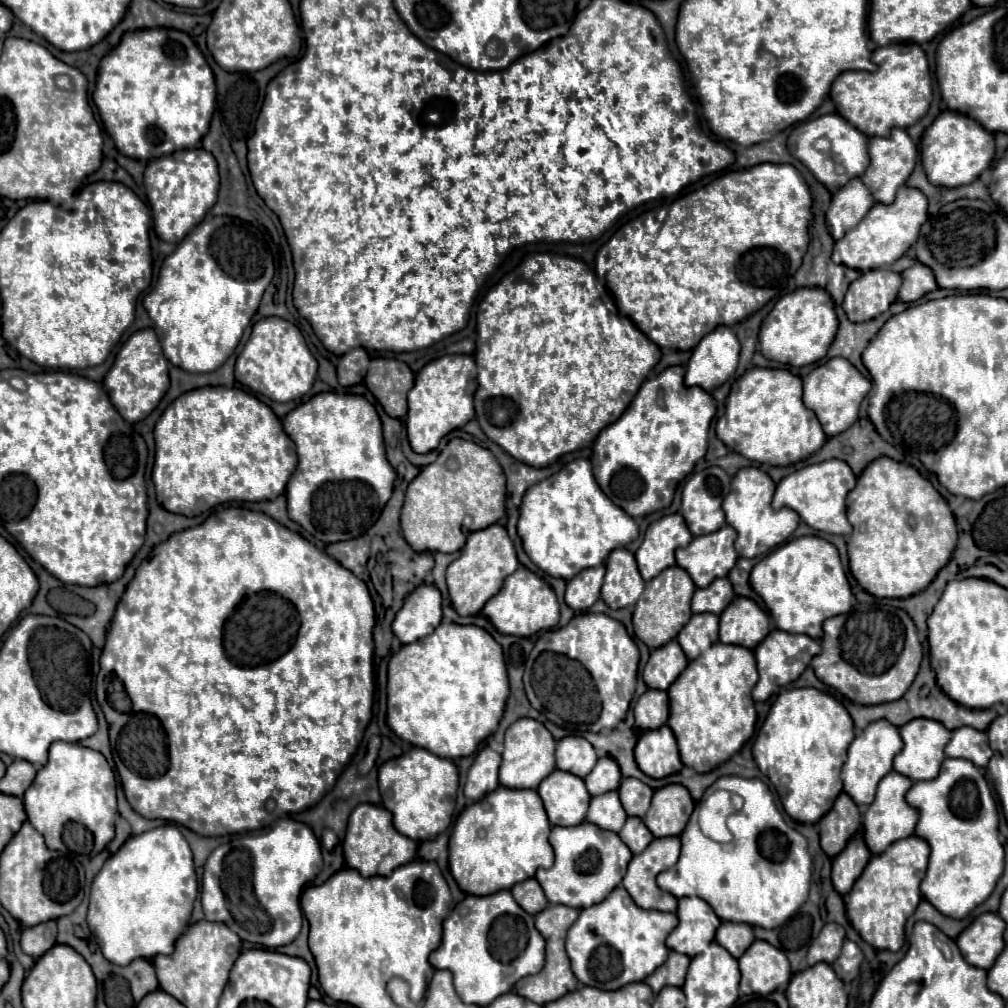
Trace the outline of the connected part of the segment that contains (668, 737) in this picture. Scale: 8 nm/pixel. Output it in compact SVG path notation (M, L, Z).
M668 725L654 731L644 731L636 743L634 753L640 771L652 779L668 777L684 767L674 733L668 729Z

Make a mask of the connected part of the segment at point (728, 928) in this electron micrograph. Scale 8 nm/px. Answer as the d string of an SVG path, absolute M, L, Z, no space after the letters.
M724 921L720 929L716 931L716 941L736 959L744 955L748 945L754 941L754 931L750 925L736 925L730 921Z

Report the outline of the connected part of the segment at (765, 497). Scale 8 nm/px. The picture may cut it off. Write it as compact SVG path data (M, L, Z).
M746 467L740 469L736 473L736 477L732 479L732 489L728 493L728 497L724 499L724 513L726 513L726 523L732 525L738 533L736 539L736 553L740 557L758 557L764 555L768 551L772 551L774 547L778 547L780 543L784 543L794 529L798 527L798 513L792 509L772 509L772 495L774 495L774 481L756 467Z

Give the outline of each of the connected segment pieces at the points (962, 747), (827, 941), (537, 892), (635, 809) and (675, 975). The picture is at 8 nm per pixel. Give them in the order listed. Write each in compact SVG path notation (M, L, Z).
M960 727L952 731L952 741L946 745L948 757L962 757L972 761L976 767L986 767L994 755L988 745L988 735L972 727Z
M826 923L820 935L814 938L807 951L808 965L816 965L820 961L832 963L840 955L844 943L844 929L838 923Z
M528 879L528 881L516 883L510 889L510 893L516 897L516 903L522 909L528 909L528 913L532 913L532 915L536 915L536 913L540 913L542 909L548 907L544 891L540 889L540 883L536 879Z
M622 779L620 787L618 787L618 795L620 795L624 811L630 817L640 817L642 819L646 815L648 807L650 807L654 791L638 779Z
M670 951L668 961L649 975L646 983L655 993L665 986L682 987L686 971L688 971L688 963L690 963L688 955Z

